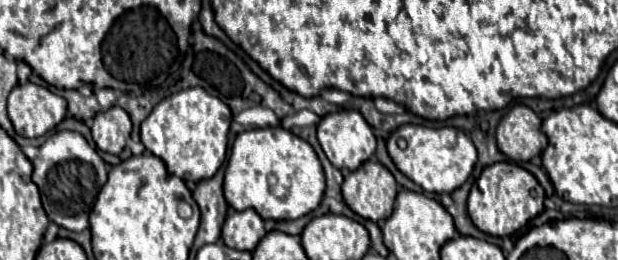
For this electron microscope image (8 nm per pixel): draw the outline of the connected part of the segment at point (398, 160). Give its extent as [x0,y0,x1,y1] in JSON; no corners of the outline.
[388,125,478,193]

